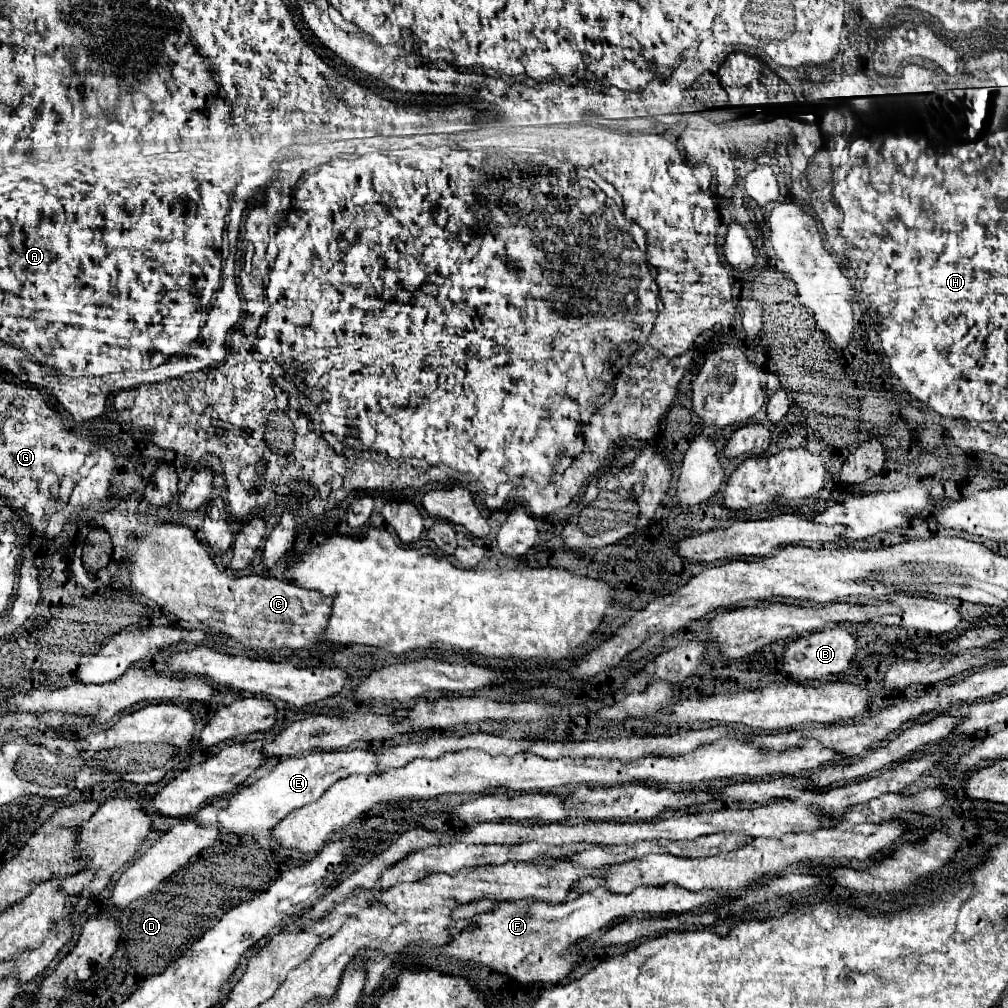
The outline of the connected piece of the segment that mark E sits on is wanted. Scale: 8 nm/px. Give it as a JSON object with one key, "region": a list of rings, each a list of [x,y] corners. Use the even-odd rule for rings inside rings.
{"region":[[[342,750],[342,752],[314,752],[304,758],[286,758],[274,766],[270,774],[260,778],[256,784],[242,788],[238,794],[228,798],[228,808],[220,810],[220,834],[222,836],[244,836],[244,834],[268,834],[294,808],[302,808],[316,802],[336,780],[350,774],[372,774],[374,756],[366,750]]]}

